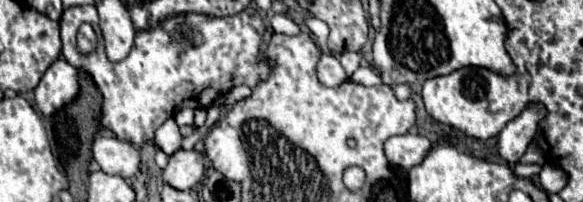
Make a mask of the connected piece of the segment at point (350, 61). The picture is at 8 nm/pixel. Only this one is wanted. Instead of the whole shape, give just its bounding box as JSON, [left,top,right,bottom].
[340,52,362,78]

